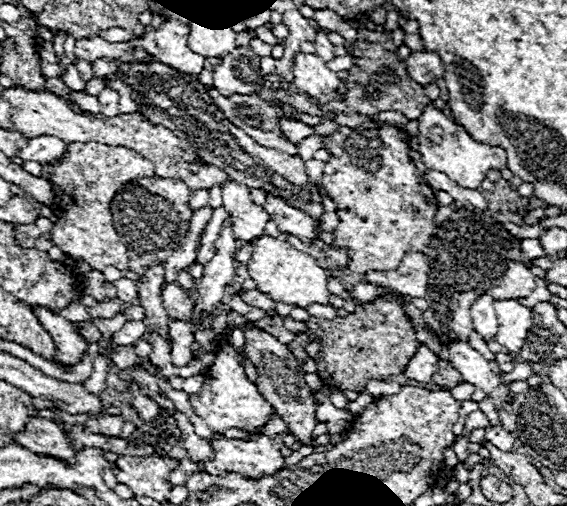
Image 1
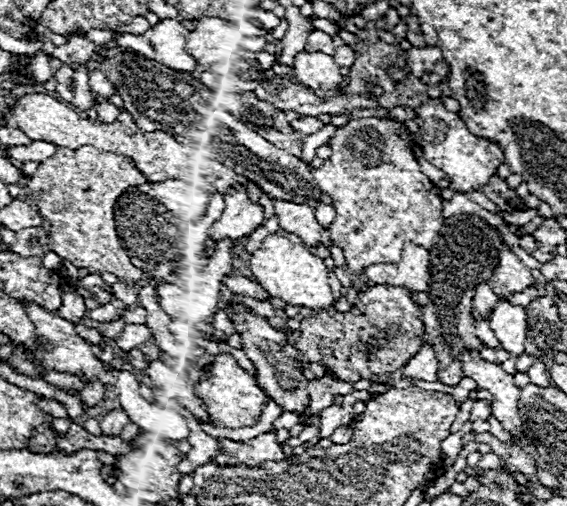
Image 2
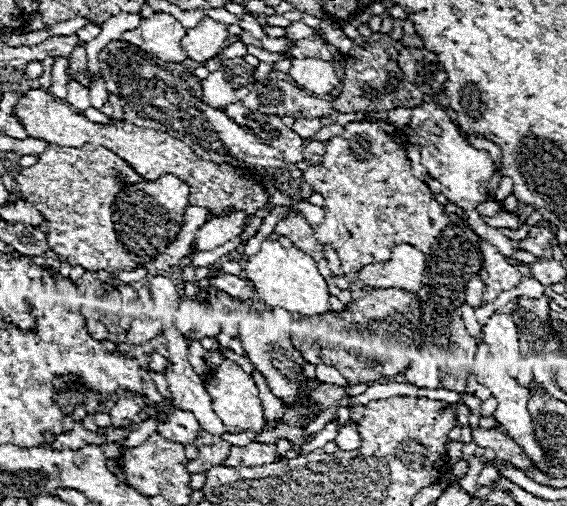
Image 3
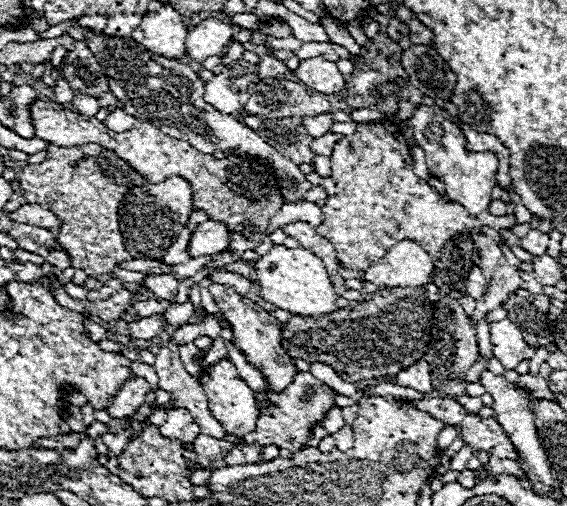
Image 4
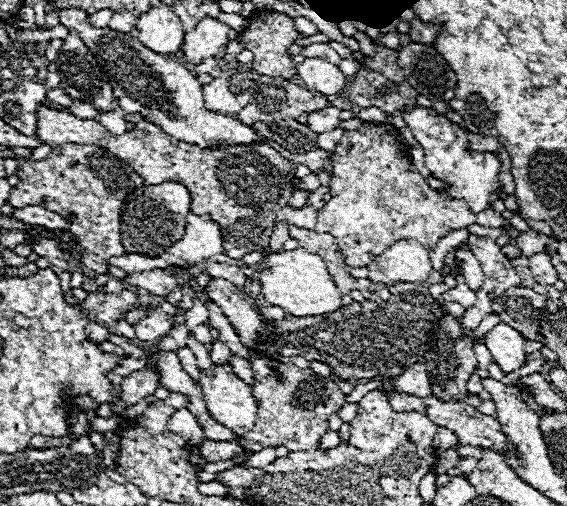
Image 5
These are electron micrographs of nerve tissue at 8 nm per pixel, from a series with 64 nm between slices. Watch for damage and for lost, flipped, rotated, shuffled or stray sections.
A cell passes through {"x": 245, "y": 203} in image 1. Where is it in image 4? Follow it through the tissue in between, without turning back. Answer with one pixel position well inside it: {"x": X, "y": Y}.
{"x": 212, "y": 238}

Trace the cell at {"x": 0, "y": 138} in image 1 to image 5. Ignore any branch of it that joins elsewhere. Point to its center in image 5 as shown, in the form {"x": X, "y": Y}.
{"x": 19, "y": 108}

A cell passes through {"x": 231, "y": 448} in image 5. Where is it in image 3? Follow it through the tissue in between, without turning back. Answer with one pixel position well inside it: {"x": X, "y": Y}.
{"x": 212, "y": 451}

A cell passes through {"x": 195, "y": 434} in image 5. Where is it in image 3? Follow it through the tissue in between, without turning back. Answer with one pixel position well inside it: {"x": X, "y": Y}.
{"x": 181, "y": 426}

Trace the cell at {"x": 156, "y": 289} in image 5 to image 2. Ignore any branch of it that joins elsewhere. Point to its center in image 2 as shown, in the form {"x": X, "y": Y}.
{"x": 176, "y": 302}

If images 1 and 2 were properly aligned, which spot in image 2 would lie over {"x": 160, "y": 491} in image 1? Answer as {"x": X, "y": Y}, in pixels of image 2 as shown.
{"x": 160, "y": 487}

